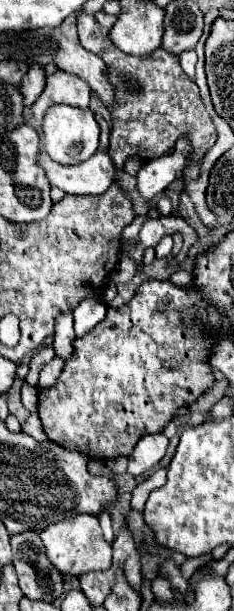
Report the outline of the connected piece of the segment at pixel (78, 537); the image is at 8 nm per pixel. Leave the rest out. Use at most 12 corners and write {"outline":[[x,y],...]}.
{"outline":[[93,514],[41,530],[61,574],[111,566],[111,546]]}

